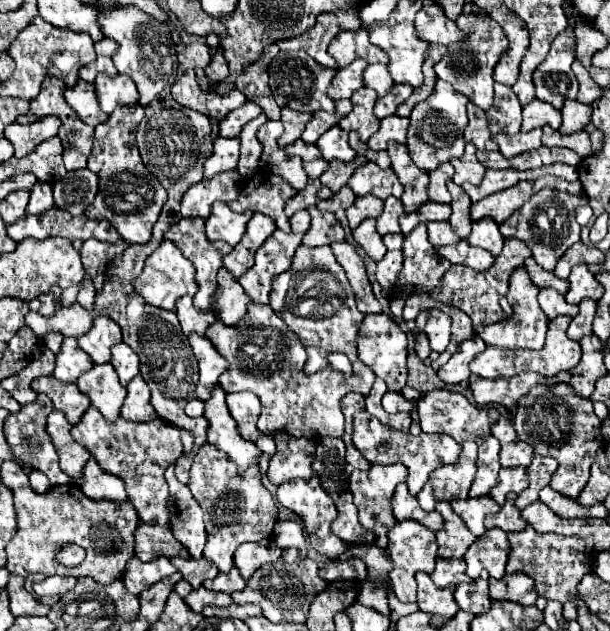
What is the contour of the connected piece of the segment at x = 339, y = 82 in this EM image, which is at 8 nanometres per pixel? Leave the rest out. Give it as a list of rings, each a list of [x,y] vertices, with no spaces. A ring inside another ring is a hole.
[[[357,59],[353,61],[351,65],[347,67],[341,67],[337,71],[337,75],[333,77],[331,85],[329,85],[329,97],[333,101],[339,101],[339,99],[349,99],[353,95],[353,91],[361,89],[363,87],[363,71],[365,71],[367,63]]]

